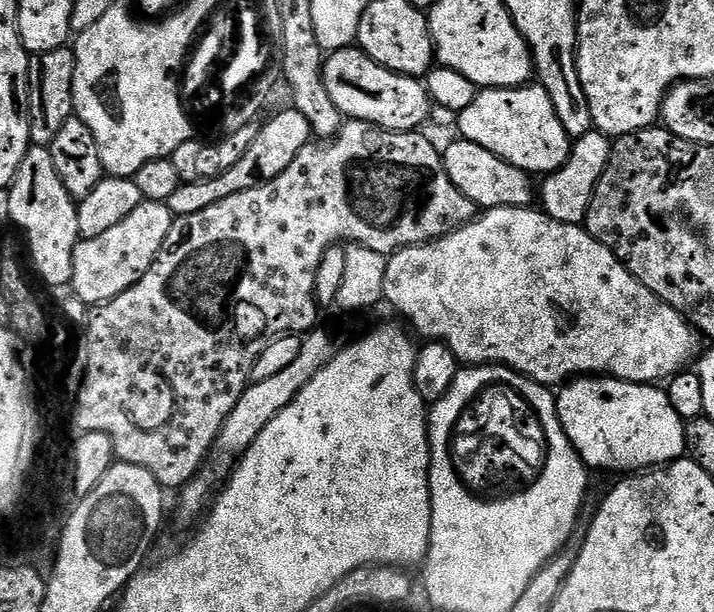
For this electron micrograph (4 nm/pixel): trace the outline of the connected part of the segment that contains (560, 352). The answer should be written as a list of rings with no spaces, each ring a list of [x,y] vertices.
[[[535,207],[522,208],[490,208],[483,214],[477,215],[458,231],[441,240],[432,240],[429,244],[415,244],[413,248],[402,248],[388,256],[386,278],[384,279],[384,300],[392,303],[428,342],[443,342],[456,355],[457,361],[468,366],[478,364],[502,364],[506,368],[513,368],[537,384],[545,386],[563,385],[565,382],[579,377],[581,374],[603,374],[615,376],[617,380],[629,380],[635,384],[655,385],[656,380],[667,381],[685,367],[684,364],[692,355],[695,357],[697,333],[691,324],[674,310],[669,304],[664,304],[638,278],[628,273],[617,256],[609,248],[602,246],[587,230],[578,224],[563,224],[551,220],[542,210],[535,212]]]

